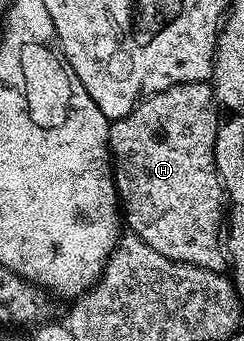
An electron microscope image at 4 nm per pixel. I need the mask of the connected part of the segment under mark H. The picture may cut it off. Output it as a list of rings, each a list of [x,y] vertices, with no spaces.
[[[208,82],[181,83],[152,97],[144,97],[133,111],[129,111],[129,115],[110,122],[107,140],[113,162],[115,191],[119,195],[121,217],[126,228],[149,243],[153,251],[169,255],[169,259],[216,271],[225,265],[225,253],[221,248],[225,194],[215,166],[215,140],[221,124],[218,112],[215,90]]]

